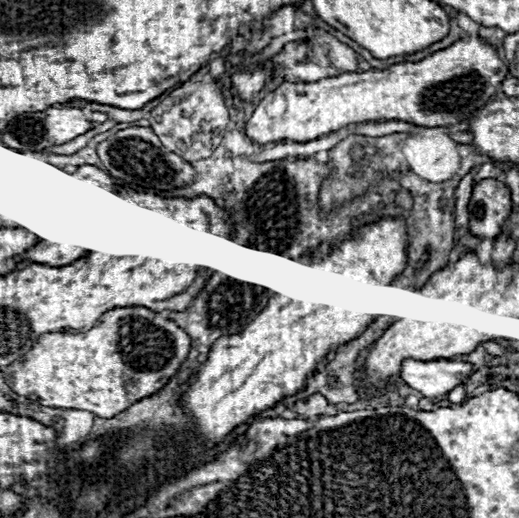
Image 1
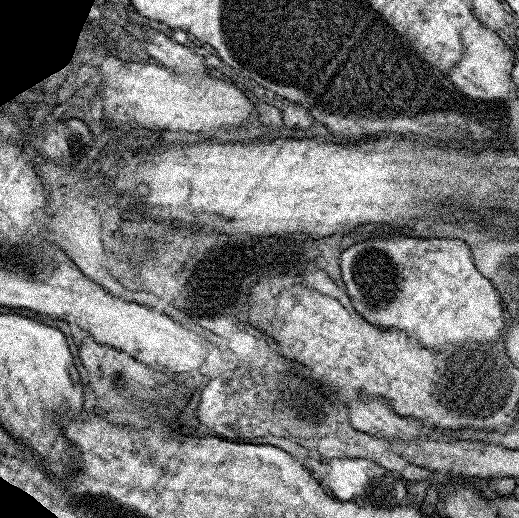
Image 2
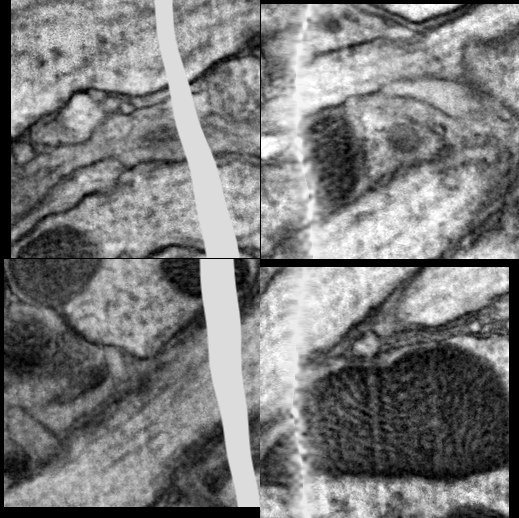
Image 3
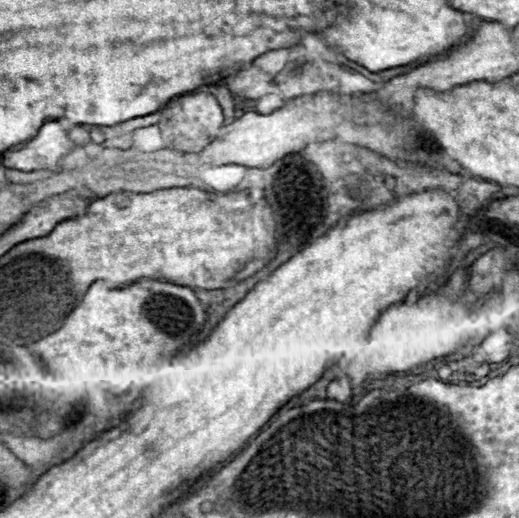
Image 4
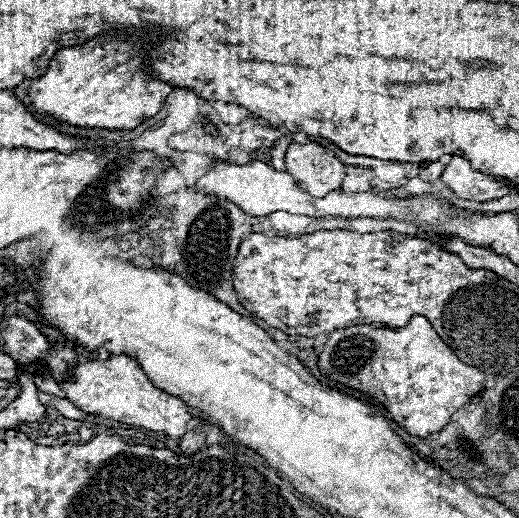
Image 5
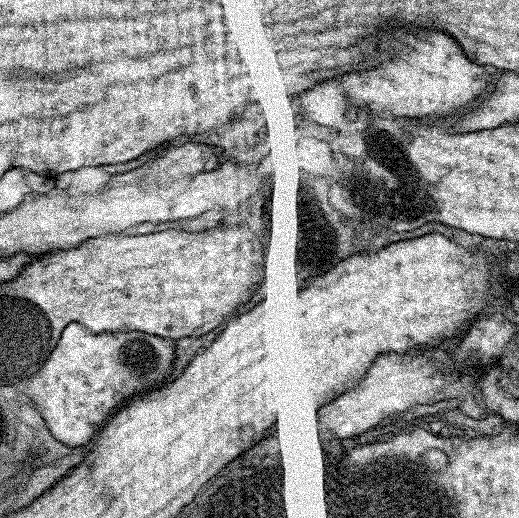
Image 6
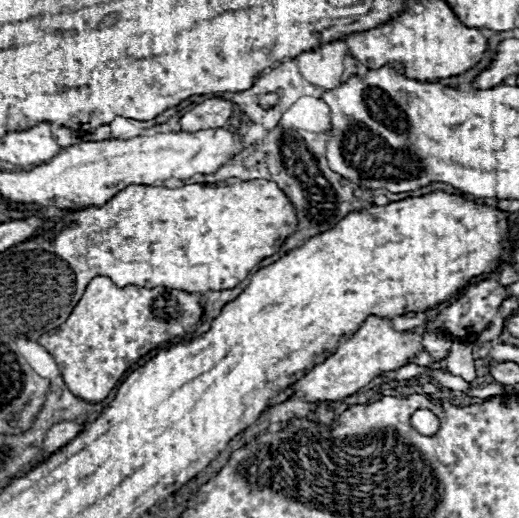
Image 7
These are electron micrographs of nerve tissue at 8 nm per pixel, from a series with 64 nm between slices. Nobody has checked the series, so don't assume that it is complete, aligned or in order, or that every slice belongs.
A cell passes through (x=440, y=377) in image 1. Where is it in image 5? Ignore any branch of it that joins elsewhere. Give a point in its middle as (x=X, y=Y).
(x=27, y=409)

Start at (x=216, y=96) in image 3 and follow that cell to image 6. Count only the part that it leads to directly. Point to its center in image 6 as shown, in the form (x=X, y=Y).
(x=189, y=160)

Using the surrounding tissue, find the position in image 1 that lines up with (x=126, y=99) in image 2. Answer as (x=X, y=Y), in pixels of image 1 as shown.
(x=467, y=291)

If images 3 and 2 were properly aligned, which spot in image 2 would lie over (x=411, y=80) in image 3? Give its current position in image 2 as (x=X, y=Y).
(x=102, y=289)

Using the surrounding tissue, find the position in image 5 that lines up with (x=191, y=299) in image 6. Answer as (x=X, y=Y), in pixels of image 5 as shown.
(x=297, y=297)

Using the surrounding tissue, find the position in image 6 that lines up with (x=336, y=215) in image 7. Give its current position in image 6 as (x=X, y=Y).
(x=338, y=255)

